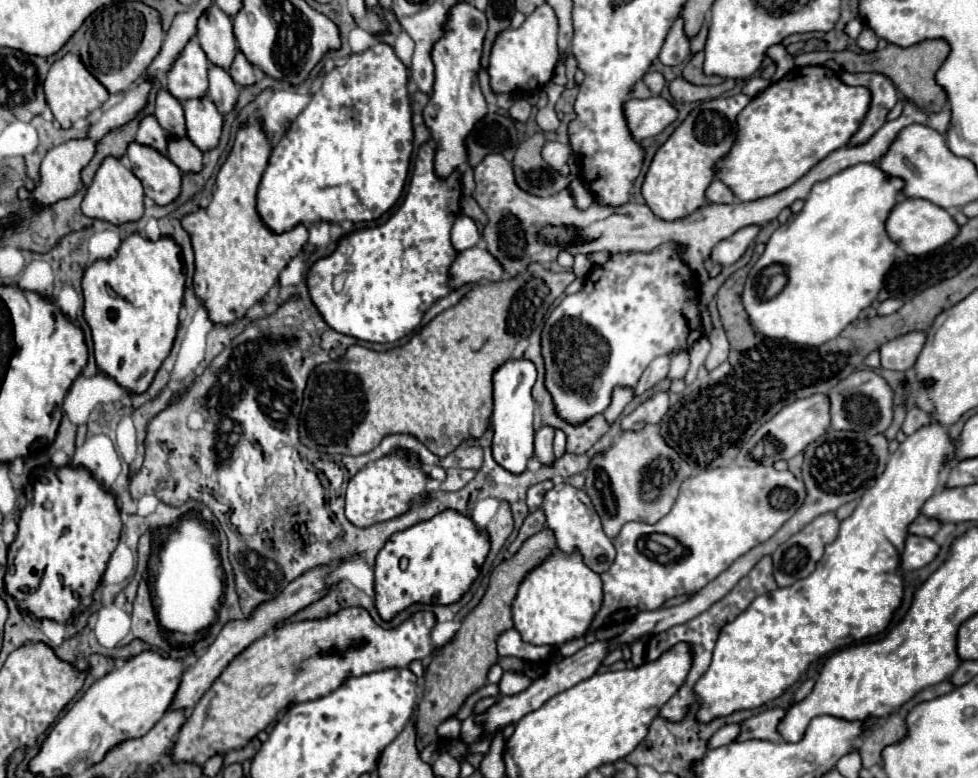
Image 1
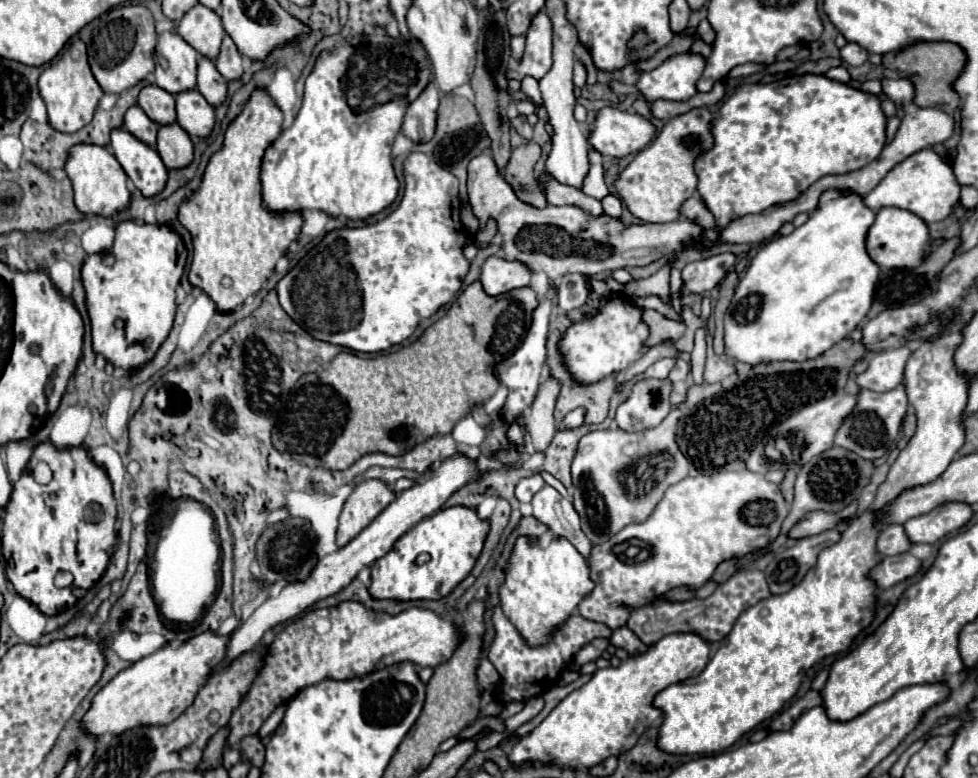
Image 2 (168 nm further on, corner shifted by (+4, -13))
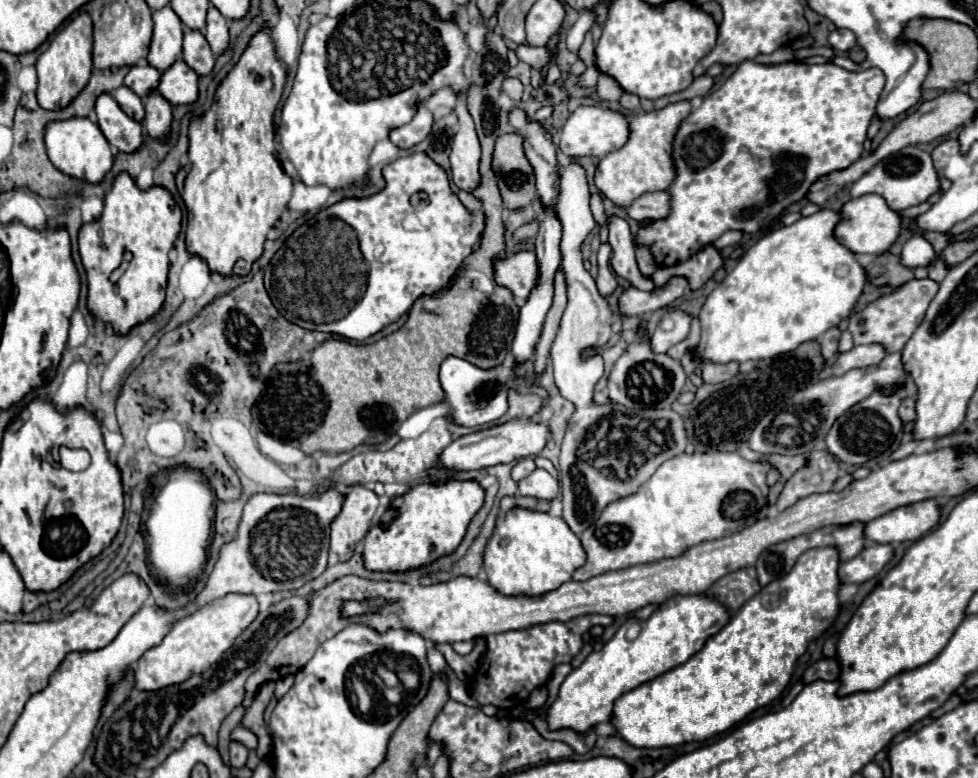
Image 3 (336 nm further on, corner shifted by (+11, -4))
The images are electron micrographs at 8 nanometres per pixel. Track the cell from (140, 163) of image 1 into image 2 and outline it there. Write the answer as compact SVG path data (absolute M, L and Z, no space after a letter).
M123 129L111 131L111 151L143 197L157 197L167 183L167 167L159 153Z

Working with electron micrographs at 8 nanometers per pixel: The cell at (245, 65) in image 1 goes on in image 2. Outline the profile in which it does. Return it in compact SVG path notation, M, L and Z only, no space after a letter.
M225 35L225 39L223 39L221 55L215 61L215 65L217 65L217 71L227 81L241 79L241 75L243 75L243 59L241 59L241 55L239 55L239 51L237 51L237 47L229 35Z

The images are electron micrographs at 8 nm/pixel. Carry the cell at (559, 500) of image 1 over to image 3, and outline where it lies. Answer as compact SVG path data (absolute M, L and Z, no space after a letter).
M536 468L532 474L518 482L518 492L522 496L534 496L540 500L554 500L558 494L558 480L552 478L546 470Z

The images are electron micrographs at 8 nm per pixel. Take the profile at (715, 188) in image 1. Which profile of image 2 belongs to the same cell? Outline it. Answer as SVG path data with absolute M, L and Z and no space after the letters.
M695 193L695 197L691 197L691 199L687 199L683 203L683 207L681 207L679 213L685 215L685 217L689 217L689 219L693 219L695 223L699 223L703 227L711 227L713 221L715 221L713 213L707 209L707 205L703 205L703 199L697 193Z

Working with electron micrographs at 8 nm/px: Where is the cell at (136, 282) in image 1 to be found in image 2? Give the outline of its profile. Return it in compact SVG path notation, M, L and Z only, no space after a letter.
M125 221L115 227L115 243L109 253L115 257L115 263L111 267L103 265L101 255L89 255L81 271L87 297L87 313L93 329L93 351L97 355L103 355L113 367L133 373L155 357L173 327L177 309L175 291L185 267L185 261L179 259L179 253L187 251L181 237L167 225L139 225L135 221Z

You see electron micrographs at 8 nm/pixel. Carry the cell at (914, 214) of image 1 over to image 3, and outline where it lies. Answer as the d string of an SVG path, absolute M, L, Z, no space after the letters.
M860 196L860 200L848 200L840 210L840 222L834 228L838 242L854 254L884 254L900 236L902 220L898 212L884 204L882 196Z

